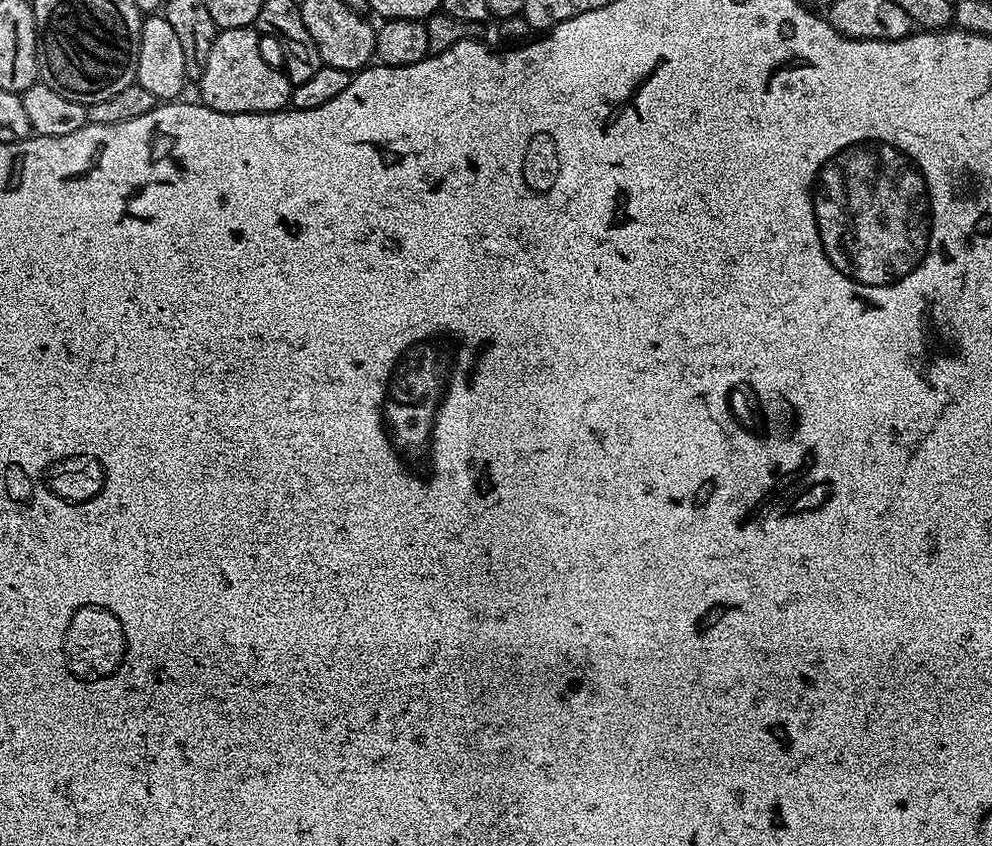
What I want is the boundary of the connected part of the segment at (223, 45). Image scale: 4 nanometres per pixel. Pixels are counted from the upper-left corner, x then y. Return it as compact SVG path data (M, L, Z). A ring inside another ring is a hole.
M255 27L226 28L216 33L206 70L200 75L199 99L208 108L230 114L247 112L282 112L289 107L293 85L279 67L271 68L260 49L262 37Z

